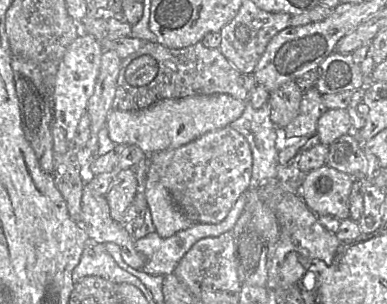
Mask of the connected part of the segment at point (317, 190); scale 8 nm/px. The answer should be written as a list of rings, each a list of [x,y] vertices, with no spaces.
[[[327,165],[300,179],[299,196],[318,217],[349,219],[349,199],[356,178]]]

